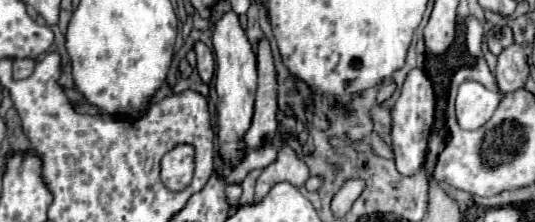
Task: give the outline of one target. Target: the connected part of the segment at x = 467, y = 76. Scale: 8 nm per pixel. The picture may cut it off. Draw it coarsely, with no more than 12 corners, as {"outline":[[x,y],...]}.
{"outline":[[481,59],[473,67],[461,67],[451,79],[451,91],[465,81],[477,81],[497,89],[495,77]]}

